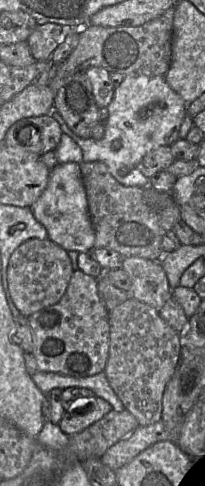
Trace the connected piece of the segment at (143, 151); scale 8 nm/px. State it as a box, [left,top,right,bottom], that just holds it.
[48,76,187,187]

